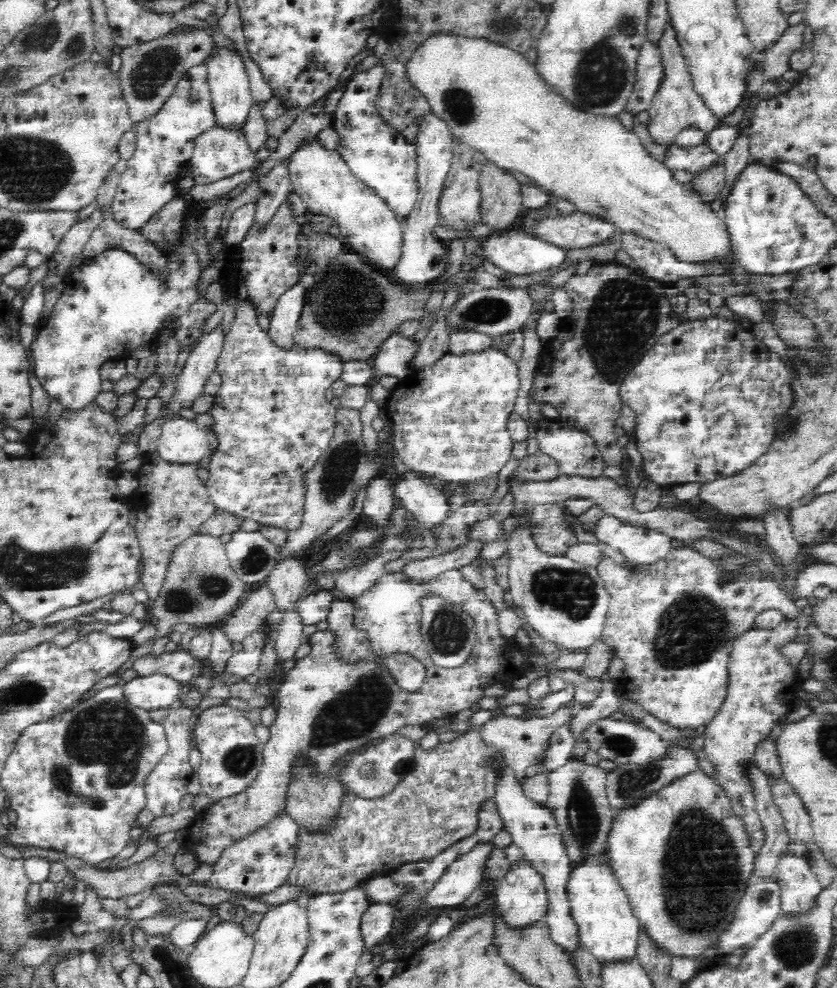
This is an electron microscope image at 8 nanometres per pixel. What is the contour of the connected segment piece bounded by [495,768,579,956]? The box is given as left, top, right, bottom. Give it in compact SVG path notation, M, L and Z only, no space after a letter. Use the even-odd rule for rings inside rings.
M510 768L502 770L495 804L504 824L503 830L511 834L512 842L520 847L520 850L523 852L523 858L534 867L534 870L544 880L548 895L545 921L549 928L550 937L573 956L571 952L578 944L579 936L576 923L570 914L567 894L568 880L572 873L561 830L558 828L554 816L550 815L550 812L545 807L526 798L521 785L516 780L514 770Z

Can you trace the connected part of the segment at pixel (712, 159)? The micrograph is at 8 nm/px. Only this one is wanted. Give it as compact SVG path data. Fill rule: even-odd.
M706 142L692 148L680 148L675 144L666 146L668 158L664 164L671 170L686 170L696 176L702 170L716 168L718 164L725 166L725 155L718 155Z

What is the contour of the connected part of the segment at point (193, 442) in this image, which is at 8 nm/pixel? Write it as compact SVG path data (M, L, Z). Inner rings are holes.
M181 416L162 424L156 450L172 464L198 464L210 452L206 429Z

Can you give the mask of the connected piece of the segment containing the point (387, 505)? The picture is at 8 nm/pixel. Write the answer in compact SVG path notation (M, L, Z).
M383 474L368 481L362 516L368 518L374 528L388 527L392 509L398 504L393 488Z

